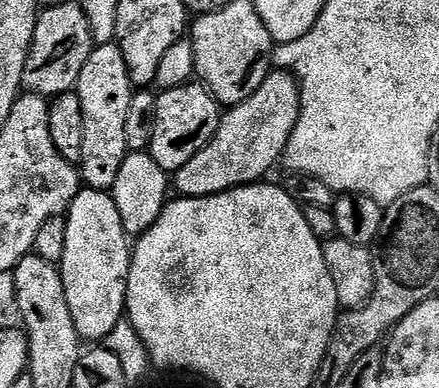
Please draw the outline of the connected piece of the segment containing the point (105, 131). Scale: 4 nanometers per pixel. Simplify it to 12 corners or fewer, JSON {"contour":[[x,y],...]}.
{"contour":[[117,43],[76,86],[85,188],[113,190],[135,86]]}

